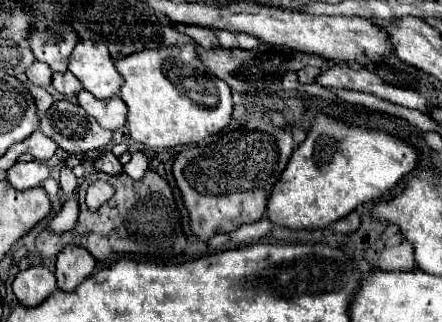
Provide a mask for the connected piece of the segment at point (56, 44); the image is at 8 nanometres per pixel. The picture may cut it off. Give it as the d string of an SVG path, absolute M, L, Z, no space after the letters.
M65 25L37 27L29 37L29 45L37 61L47 63L57 73L65 73L69 55L77 45L77 35Z

